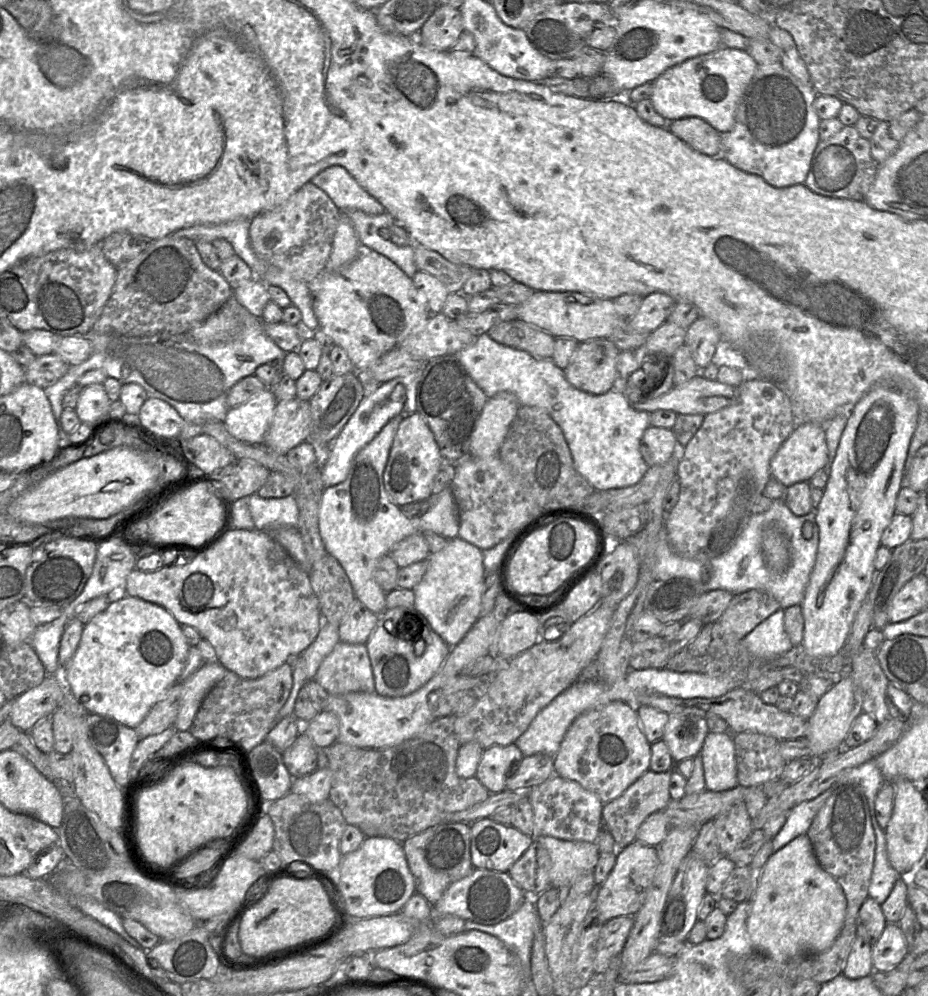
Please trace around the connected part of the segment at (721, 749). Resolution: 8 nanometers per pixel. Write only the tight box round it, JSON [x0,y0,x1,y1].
[700,732,738,792]

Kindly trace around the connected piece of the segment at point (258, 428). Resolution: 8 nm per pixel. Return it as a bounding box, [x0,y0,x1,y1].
[224,388,276,445]

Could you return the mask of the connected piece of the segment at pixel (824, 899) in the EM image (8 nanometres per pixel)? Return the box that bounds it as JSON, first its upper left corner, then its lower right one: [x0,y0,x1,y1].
[750,834,847,962]

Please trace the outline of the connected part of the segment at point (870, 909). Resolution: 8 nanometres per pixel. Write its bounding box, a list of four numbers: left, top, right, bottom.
[856,897,886,946]

